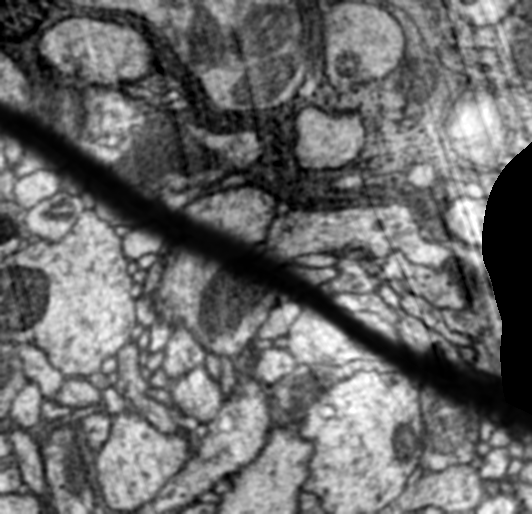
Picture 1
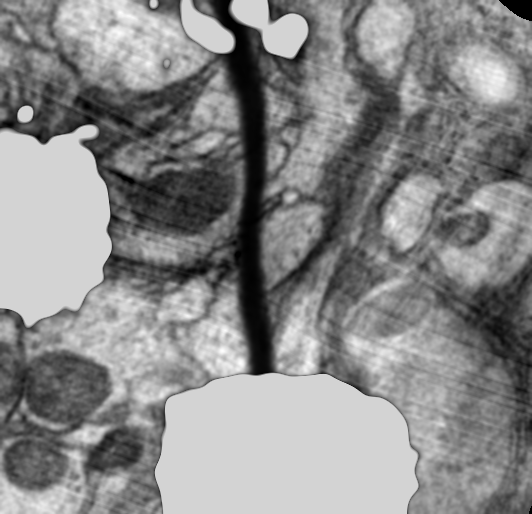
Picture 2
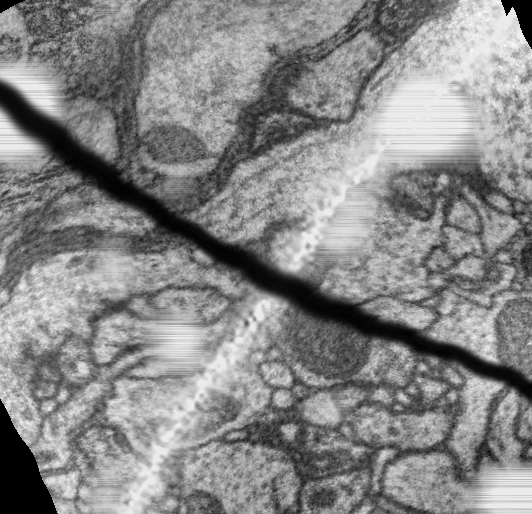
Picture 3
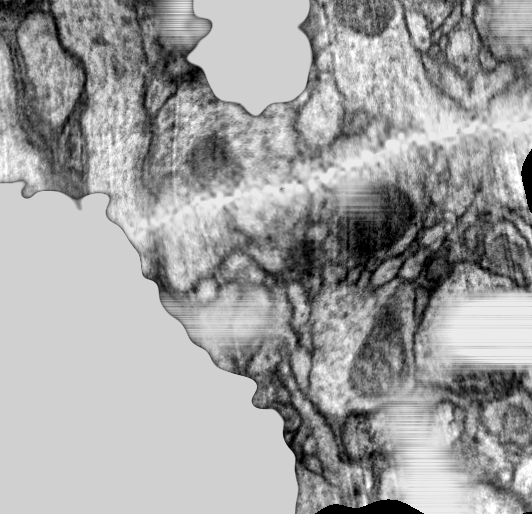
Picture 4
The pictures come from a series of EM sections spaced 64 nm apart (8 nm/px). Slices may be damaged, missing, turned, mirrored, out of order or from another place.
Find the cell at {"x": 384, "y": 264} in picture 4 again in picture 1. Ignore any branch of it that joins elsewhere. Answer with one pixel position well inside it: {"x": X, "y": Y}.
{"x": 279, "y": 322}

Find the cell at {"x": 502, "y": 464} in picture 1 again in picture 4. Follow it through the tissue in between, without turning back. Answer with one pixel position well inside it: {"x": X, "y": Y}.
{"x": 528, "y": 475}

